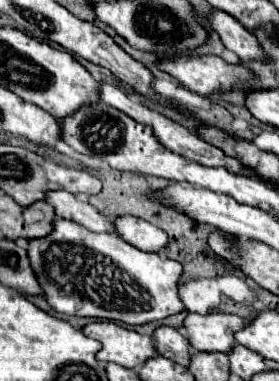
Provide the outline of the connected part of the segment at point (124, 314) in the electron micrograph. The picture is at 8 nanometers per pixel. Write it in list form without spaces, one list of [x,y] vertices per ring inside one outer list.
[[[58,219],[46,239],[30,241],[28,257],[48,303],[58,313],[144,325],[186,311],[178,295],[182,265],[138,251],[116,233],[94,233],[78,223]]]

